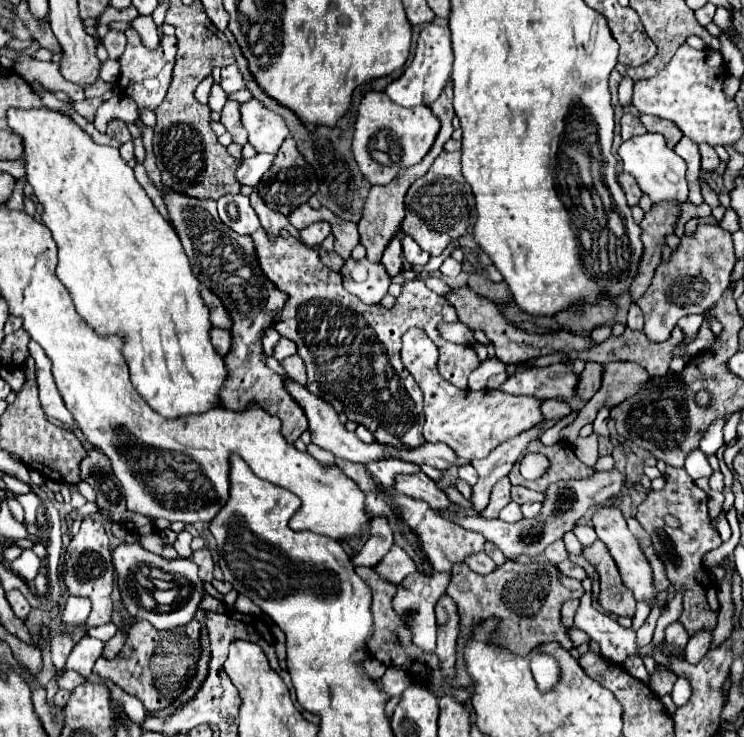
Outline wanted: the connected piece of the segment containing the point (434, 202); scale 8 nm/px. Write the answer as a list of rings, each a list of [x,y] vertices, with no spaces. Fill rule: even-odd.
[[[460,151],[446,153],[432,163],[432,167],[414,181],[406,193],[406,217],[402,221],[402,231],[412,235],[416,243],[430,255],[440,255],[454,239],[466,233],[470,225],[470,211],[474,209],[474,197],[460,173]]]

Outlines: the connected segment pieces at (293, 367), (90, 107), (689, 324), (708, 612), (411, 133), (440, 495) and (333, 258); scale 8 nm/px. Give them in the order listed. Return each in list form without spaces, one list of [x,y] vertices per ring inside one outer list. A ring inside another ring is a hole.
[[[286,359],[286,361],[282,361],[280,365],[286,369],[286,373],[288,373],[292,379],[296,379],[296,381],[302,383],[302,385],[306,385],[306,367],[304,367],[302,359]]]
[[[86,99],[86,101],[82,101],[82,103],[74,103],[74,111],[78,113],[78,115],[82,115],[86,121],[94,121],[94,113],[96,113],[96,109],[102,105],[102,99]]]
[[[688,315],[688,317],[680,319],[680,329],[686,333],[688,341],[692,341],[696,337],[696,333],[698,333],[698,329],[702,325],[702,319],[704,317],[696,317],[696,315]]]
[[[668,467],[666,471],[666,489],[662,491],[652,491],[646,501],[638,507],[636,519],[642,523],[642,527],[650,533],[654,549],[662,557],[666,565],[666,573],[670,583],[680,589],[686,587],[684,595],[684,613],[680,617],[680,623],[684,623],[686,631],[690,635],[698,633],[700,629],[712,629],[716,627],[716,617],[718,617],[718,589],[716,583],[712,581],[710,573],[702,565],[702,557],[720,547],[722,541],[714,533],[708,517],[708,495],[690,479],[690,475],[684,469]],[[664,515],[678,515],[682,521],[680,529],[672,529],[664,523]]]
[[[370,91],[360,101],[354,127],[356,131],[352,149],[362,175],[372,185],[386,185],[398,175],[400,169],[412,167],[424,159],[440,131],[440,121],[430,111],[430,107],[400,107],[384,93]]]
[[[418,471],[416,475],[398,475],[394,487],[408,497],[426,501],[432,509],[444,509],[450,505],[446,493],[436,485],[436,481],[428,479],[428,475],[424,475],[422,471]]]
[[[314,247],[314,249],[318,249],[318,251],[320,251],[322,261],[324,261],[330,269],[334,269],[334,271],[340,271],[340,269],[342,269],[344,259],[340,259],[340,255],[336,255],[336,253],[326,253],[326,251],[322,251],[320,247]]]

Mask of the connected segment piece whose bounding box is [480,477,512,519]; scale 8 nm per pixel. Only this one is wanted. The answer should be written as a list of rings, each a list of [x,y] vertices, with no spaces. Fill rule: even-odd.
[[[506,477],[506,479],[502,479],[502,481],[498,481],[498,483],[494,485],[490,503],[488,503],[488,507],[486,507],[480,515],[486,517],[486,519],[496,519],[498,513],[500,513],[500,509],[506,507],[510,501],[512,501],[512,499],[510,499],[510,481],[508,481],[508,477]]]

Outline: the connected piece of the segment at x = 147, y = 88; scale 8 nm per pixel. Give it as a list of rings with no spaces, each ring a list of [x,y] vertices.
[[[128,29],[126,37],[128,37],[128,45],[126,45],[124,55],[120,57],[122,73],[120,73],[120,79],[118,79],[118,89],[120,89],[120,93],[132,97],[138,103],[140,109],[142,107],[156,109],[162,103],[162,99],[166,97],[168,85],[170,85],[170,79],[172,79],[172,67],[174,67],[174,61],[176,61],[174,59],[176,57],[176,37],[164,37],[156,51],[146,49],[134,29]]]

